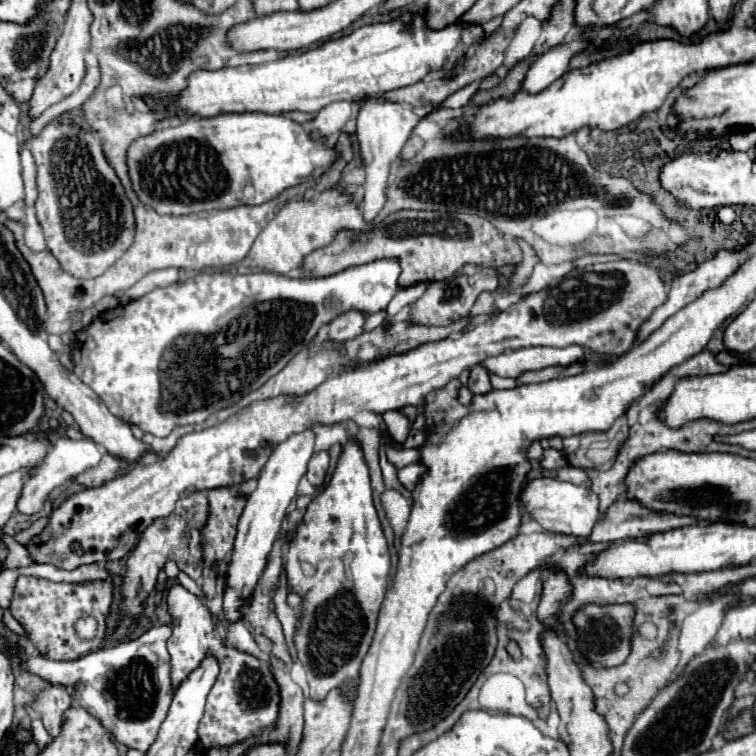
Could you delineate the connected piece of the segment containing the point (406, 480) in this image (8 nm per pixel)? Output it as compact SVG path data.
M409 464L409 466L405 466L405 468L399 470L399 482L401 482L407 490L413 490L423 472L425 472L425 468L423 468L421 464Z

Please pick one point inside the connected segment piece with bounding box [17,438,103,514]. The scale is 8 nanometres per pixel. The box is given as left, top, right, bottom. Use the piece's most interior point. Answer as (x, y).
(69, 457)

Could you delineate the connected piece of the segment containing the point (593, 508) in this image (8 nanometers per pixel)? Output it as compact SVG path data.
M539 478L529 482L527 488L523 488L523 508L531 512L531 516L549 534L567 534L567 536L587 538L591 536L595 524L601 520L599 496L591 488L555 480L555 478Z

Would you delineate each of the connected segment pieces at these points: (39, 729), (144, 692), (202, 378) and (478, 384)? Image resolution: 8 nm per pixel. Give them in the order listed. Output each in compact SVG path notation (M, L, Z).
M32 720L31 728L33 733L33 739L36 742L39 750L42 751L49 743L52 742L52 738L46 731L41 720Z
M165 624L151 628L135 640L89 652L75 662L55 662L41 656L27 656L25 670L39 674L51 684L73 684L75 700L91 712L119 744L147 752L155 742L157 732L167 716L171 704L171 680L169 680L169 654L165 640L169 640L173 626Z
M375 260L371 264L363 264L363 266L355 266L355 268L347 268L335 276L327 276L327 278L289 278L289 276L281 276L281 274L271 274L271 272L255 272L255 274L229 274L229 272L215 272L215 274L197 274L193 278L189 278L187 282L179 282L179 284L171 284L165 288L155 288L153 292L145 294L139 300L131 300L129 304L121 304L109 312L99 314L87 328L83 328L81 332L77 332L75 336L75 344L71 348L71 358L73 362L77 360L77 376L101 398L101 402L109 408L109 412L117 418L121 418L127 424L135 424L139 426L143 432L149 432L153 436L167 436L175 426L183 426L183 424L203 424L211 414L229 408L233 404L237 404L243 396L247 396L249 392L261 388L271 376L275 376L279 370L283 370L287 366L287 362L301 352L311 338L319 332L321 326L325 326L327 322L335 320L335 316L349 312L349 310L357 310L363 312L365 316L371 316L379 310L385 310L389 300L395 296L395 292L399 290L397 278L399 278L399 262L397 260Z
M473 366L471 368L471 374L469 374L469 382L467 382L467 388L473 392L473 394L485 394L491 390L491 384L489 384L489 374L483 366Z

